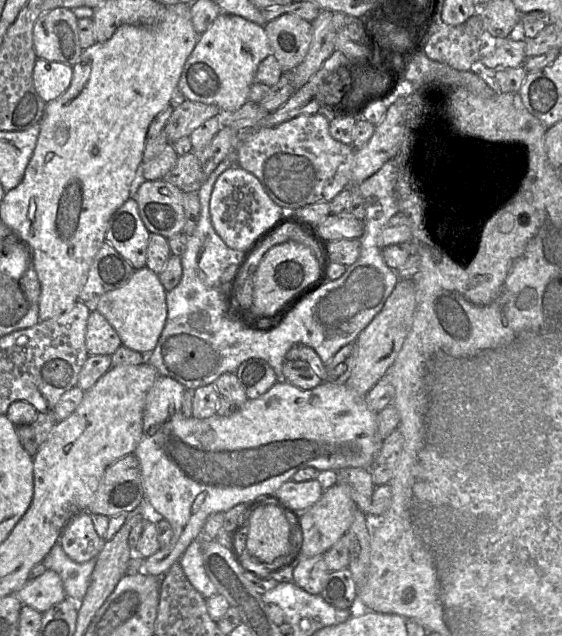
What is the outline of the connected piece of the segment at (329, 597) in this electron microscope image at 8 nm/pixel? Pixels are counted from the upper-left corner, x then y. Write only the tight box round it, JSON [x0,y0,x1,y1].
[321,568,358,613]

